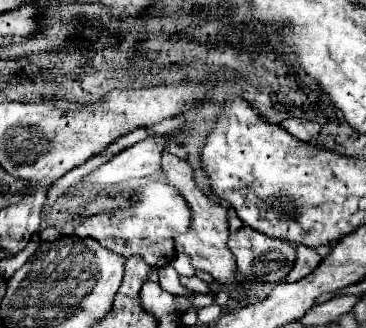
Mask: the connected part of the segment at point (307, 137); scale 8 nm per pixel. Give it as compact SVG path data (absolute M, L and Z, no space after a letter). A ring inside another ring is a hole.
M288 118L280 122L280 128L284 128L288 134L292 134L294 138L302 142L314 140L320 132L320 124L314 124L312 120L302 120L302 118Z

